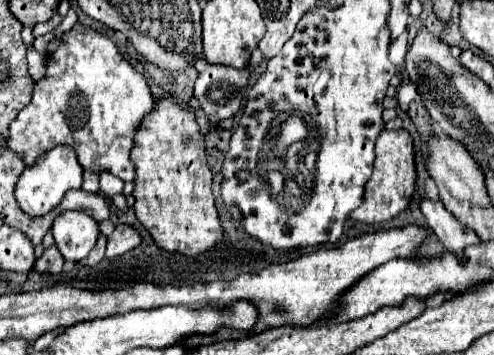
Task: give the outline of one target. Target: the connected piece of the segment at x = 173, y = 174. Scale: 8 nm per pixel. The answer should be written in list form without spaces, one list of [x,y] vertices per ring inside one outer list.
[[[174,100],[156,102],[136,132],[130,158],[136,166],[134,212],[156,246],[186,258],[210,252],[224,234],[210,188],[212,172],[206,162],[204,138],[200,136],[194,112],[180,108]]]

